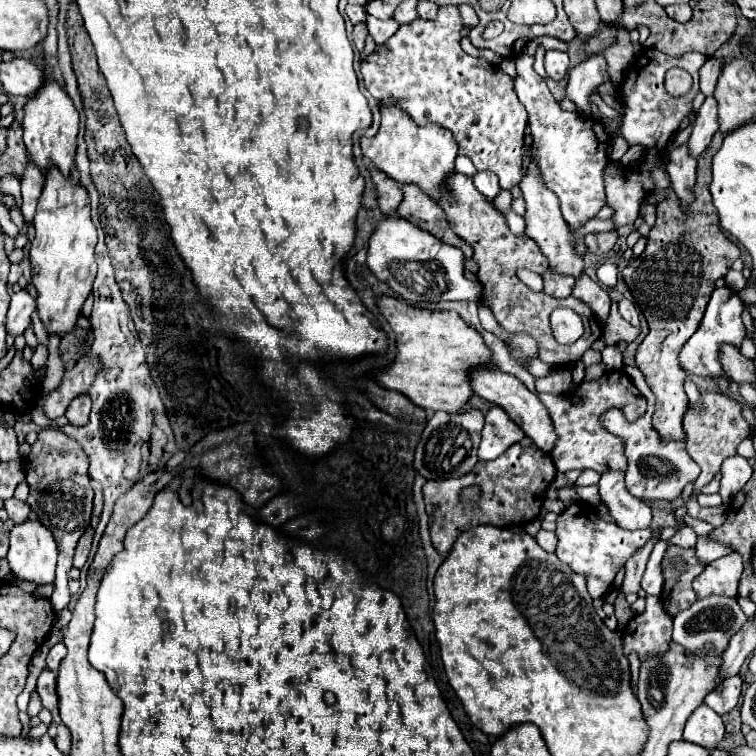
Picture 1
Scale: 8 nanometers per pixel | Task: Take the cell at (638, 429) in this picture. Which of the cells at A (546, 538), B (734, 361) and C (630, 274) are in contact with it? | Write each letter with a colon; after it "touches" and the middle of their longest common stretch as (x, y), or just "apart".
A: apart
B: apart
C: touches (655, 407)

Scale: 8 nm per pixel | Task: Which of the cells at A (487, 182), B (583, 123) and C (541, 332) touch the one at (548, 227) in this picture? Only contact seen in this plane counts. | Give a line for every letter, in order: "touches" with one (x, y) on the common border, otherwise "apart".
A: apart
B: touches (553, 192)
C: touches (539, 249)

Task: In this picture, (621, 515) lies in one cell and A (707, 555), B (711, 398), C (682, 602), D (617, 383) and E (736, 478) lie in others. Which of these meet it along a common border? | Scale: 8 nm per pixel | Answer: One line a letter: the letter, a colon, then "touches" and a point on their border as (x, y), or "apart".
A: apart
B: apart
C: apart
D: touches (613, 469)
E: apart

